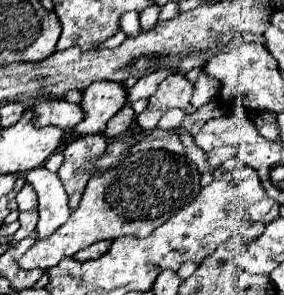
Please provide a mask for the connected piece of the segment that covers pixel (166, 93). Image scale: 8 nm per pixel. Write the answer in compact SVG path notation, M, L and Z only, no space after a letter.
M181 73L169 75L165 81L161 81L155 95L149 97L147 109L141 115L137 115L137 125L141 129L155 129L163 113L173 107L179 107L185 113L193 113L195 107L191 105L191 95L193 95L193 83L189 83L185 75Z

